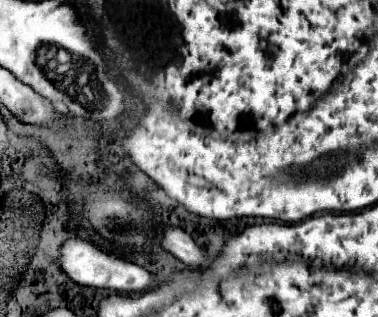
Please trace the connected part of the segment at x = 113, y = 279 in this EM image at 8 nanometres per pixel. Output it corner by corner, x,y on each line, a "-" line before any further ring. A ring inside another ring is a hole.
70,238
68,242
62,244
60,248
60,268
78,284
82,286
90,286
90,288
106,288
106,290
114,290
114,292
146,292
158,286
158,280
144,270
138,264
114,258
110,254
104,254
102,250
98,250
96,246
92,246
86,240
80,238

